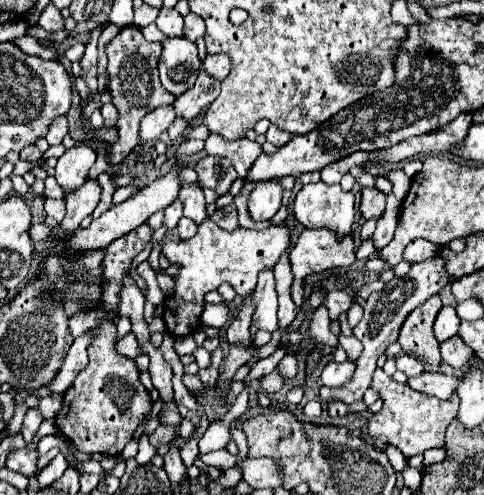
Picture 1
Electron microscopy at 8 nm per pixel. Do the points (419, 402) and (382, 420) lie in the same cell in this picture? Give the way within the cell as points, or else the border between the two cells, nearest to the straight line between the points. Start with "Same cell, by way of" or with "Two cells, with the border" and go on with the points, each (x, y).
Same cell, by way of (391, 405)

